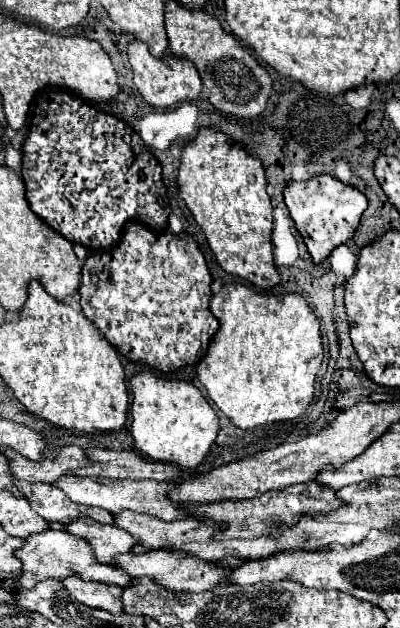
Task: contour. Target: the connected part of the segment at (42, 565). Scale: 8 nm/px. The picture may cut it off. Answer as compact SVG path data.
M43 531L39 535L31 535L25 543L23 549L19 549L17 559L23 563L25 571L23 571L23 579L19 581L23 589L31 589L35 587L35 583L53 577L53 579L65 579L69 575L79 575L85 581L101 581L101 583L109 583L109 585L119 585L119 587L127 587L127 583L133 581L133 577L127 575L125 569L121 567L113 567L113 565L103 565L95 559L95 553L91 549L91 545L75 535L69 535L65 531Z

